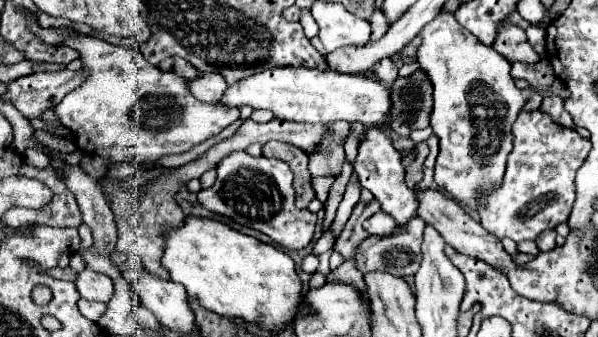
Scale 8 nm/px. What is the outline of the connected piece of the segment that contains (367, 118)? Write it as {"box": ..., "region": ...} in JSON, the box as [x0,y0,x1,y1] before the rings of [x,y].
{"box":[221,68,391,126],"region":[[[267,68],[237,84],[231,84],[221,98],[229,106],[253,106],[271,110],[275,118],[291,122],[321,122],[331,124],[337,120],[361,122],[363,126],[391,124],[391,88],[363,76],[339,74],[335,70],[307,70],[307,68]]]}

